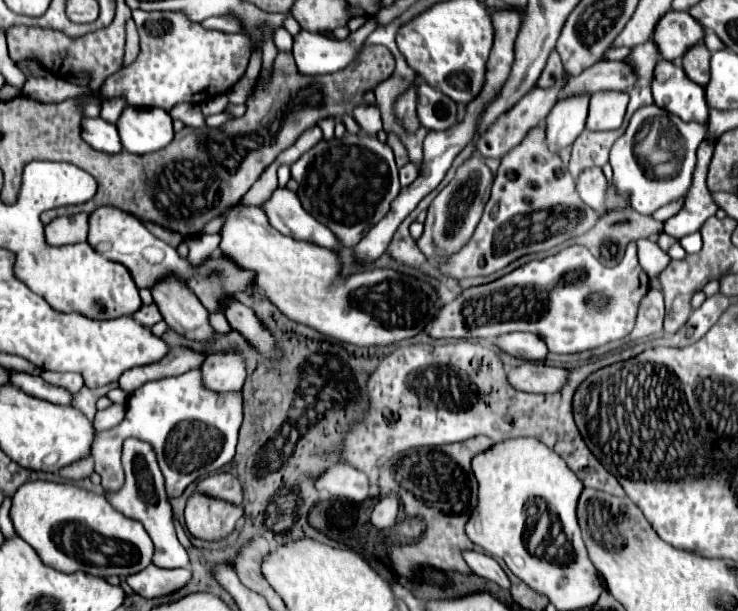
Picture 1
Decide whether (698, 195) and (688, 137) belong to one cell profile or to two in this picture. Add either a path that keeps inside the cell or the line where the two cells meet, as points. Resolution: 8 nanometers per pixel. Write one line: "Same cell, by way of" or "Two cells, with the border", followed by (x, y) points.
Two cells, with the border (684, 198), (686, 197), (687, 192), (691, 189), (692, 177), (696, 168), (697, 150), (699, 149), (701, 142), (704, 142), (708, 137)

